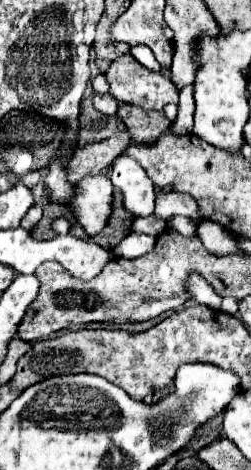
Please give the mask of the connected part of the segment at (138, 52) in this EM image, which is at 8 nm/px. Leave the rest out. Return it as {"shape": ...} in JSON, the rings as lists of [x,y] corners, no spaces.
{"shape":[[[135,45],[135,47],[131,49],[131,55],[133,55],[133,57],[135,57],[143,67],[147,67],[147,69],[151,69],[151,71],[162,73],[169,73],[170,71],[170,69],[166,69],[158,63],[151,49],[145,49],[143,45],[139,45],[139,47]]]}

